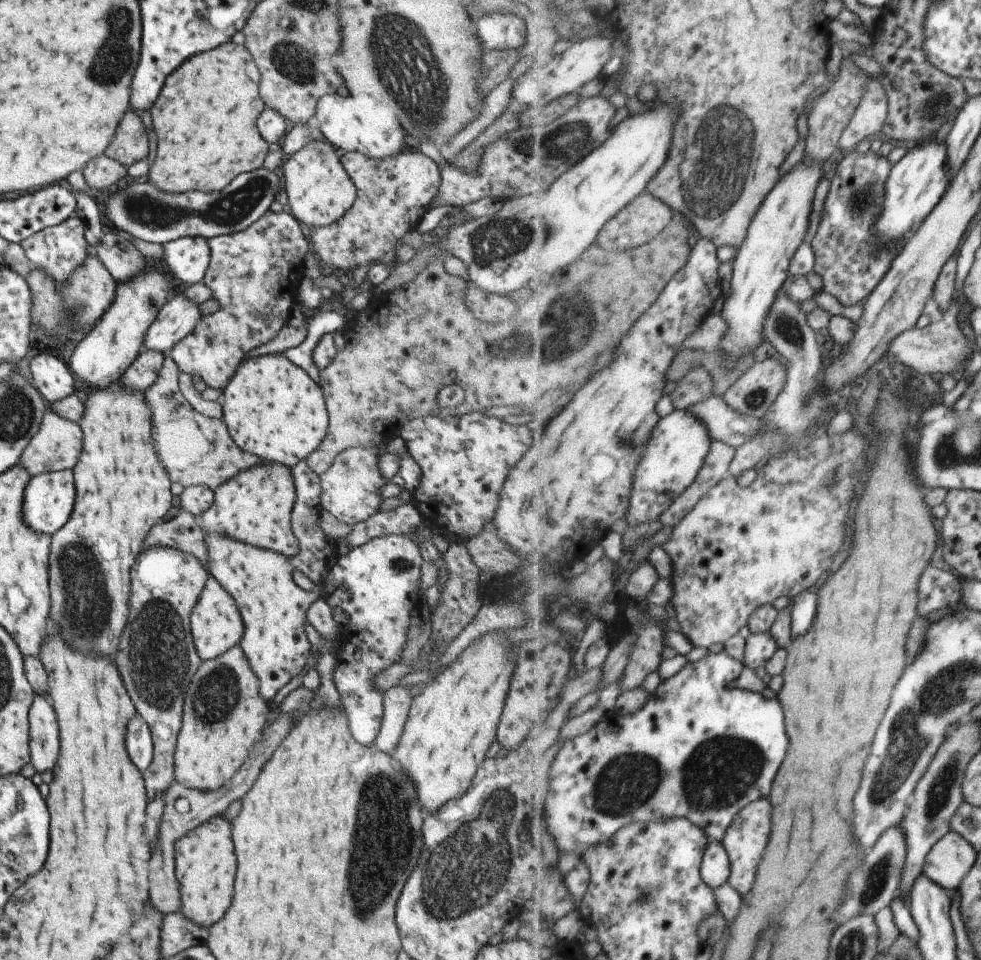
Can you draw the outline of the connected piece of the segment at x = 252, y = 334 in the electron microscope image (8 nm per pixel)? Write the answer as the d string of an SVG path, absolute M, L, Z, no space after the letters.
M267 210L245 230L207 239L210 259L201 282L213 292L211 298L217 300L219 309L201 317L197 326L168 350L167 356L176 364L179 372L199 376L206 387L223 389L243 356L249 350L269 342L279 328L286 324L293 301L296 300L303 260L308 249L299 226L300 223L291 213Z

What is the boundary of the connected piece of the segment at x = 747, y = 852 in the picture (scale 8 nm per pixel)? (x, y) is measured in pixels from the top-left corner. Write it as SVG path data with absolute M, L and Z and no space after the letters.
M759 800L759 802L748 804L737 813L722 840L731 859L729 884L733 884L733 888L737 888L741 894L749 892L755 884L755 874L763 860L763 854L771 836L771 814L773 814L773 806L769 800Z

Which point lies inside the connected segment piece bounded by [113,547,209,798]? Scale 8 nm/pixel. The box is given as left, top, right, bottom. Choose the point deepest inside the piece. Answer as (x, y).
(156, 658)

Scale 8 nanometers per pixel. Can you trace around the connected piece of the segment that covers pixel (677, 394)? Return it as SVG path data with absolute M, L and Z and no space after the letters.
M704 367L692 369L675 387L671 400L675 409L689 411L696 404L715 396L712 374Z

